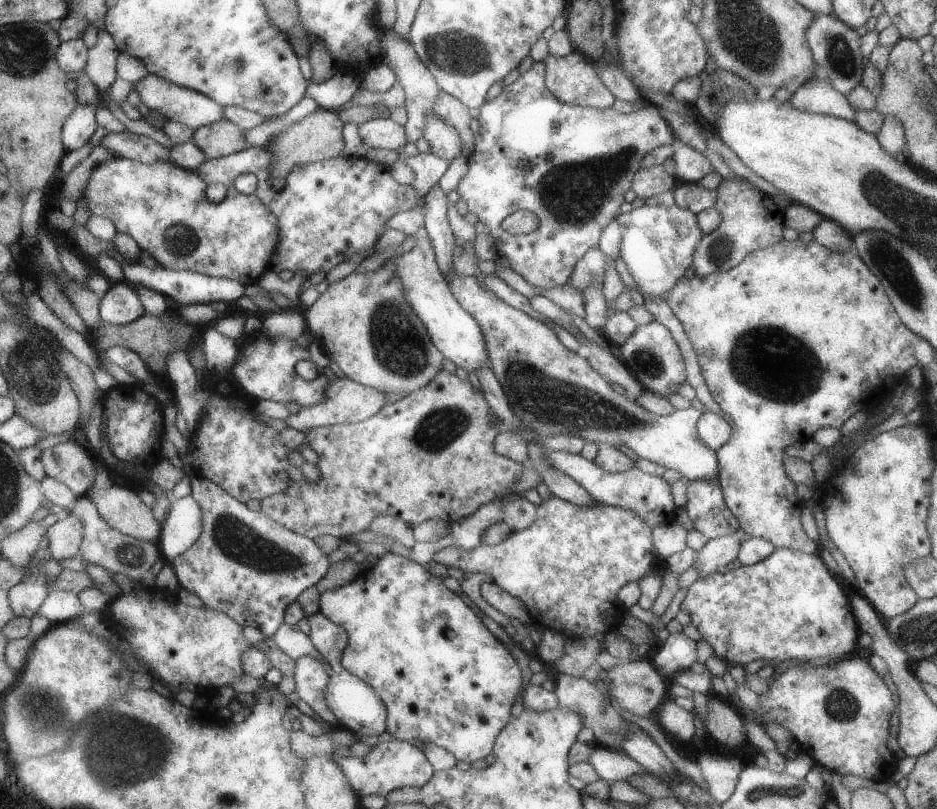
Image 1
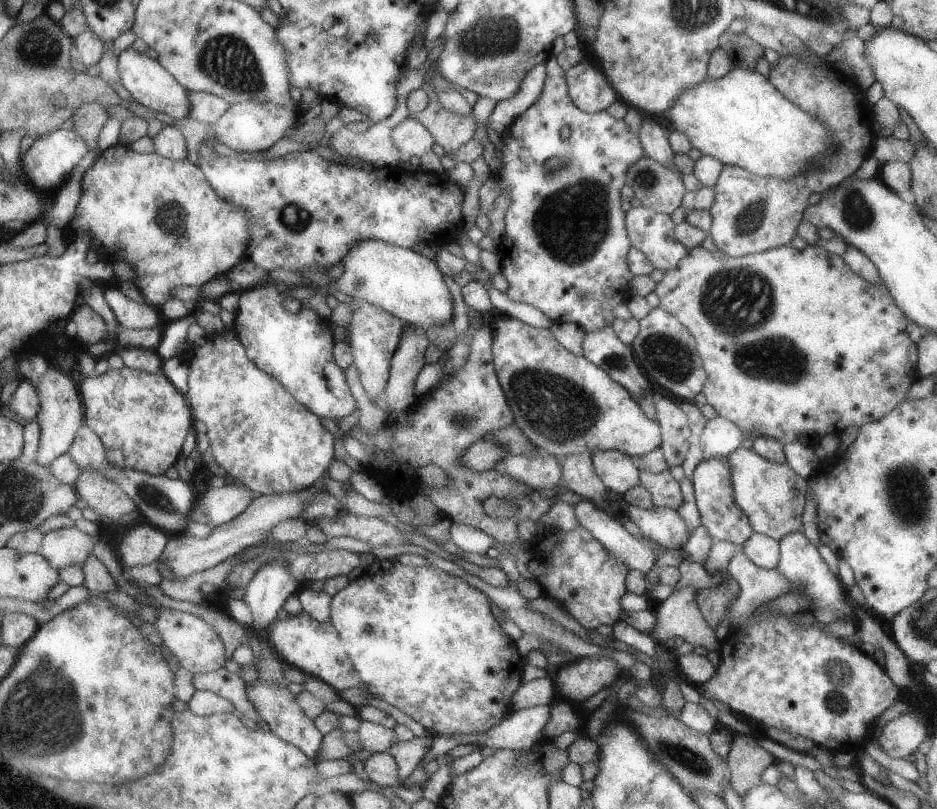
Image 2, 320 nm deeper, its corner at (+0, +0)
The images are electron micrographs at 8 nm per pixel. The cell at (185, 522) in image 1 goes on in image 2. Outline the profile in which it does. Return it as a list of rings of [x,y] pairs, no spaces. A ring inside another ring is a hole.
[[[239,483],[222,488],[210,487],[200,499],[200,505],[214,529],[244,514],[260,496],[249,486]]]

